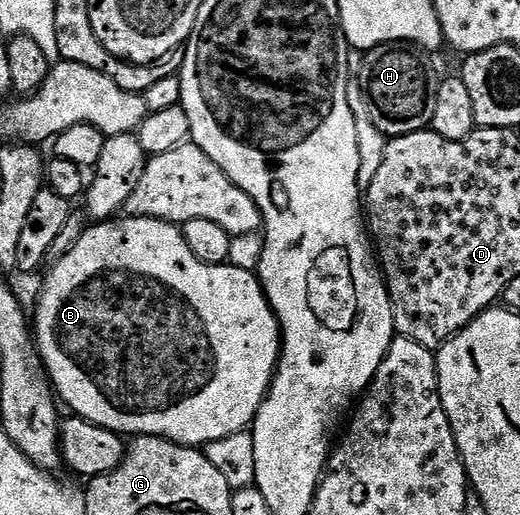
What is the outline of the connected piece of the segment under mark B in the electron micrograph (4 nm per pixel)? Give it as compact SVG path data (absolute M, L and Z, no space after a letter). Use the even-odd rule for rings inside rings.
M114 217L86 226L71 253L56 260L52 266L41 287L41 296L37 299L35 342L54 392L64 406L66 403L73 410L70 412L76 418L91 421L122 437L158 435L160 439L169 439L173 443L198 449L204 448L211 441L231 437L231 433L244 431L252 424L265 400L265 394L273 384L277 361L281 357L281 326L277 323L265 290L261 288L260 278L254 272L224 263L207 265L199 261L199 257L191 253L178 224L147 217Z

